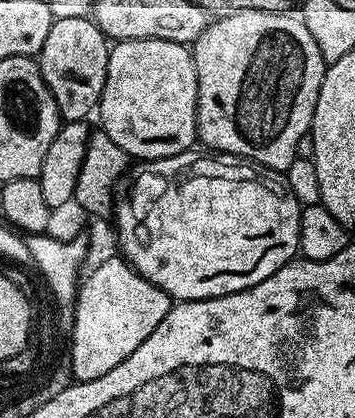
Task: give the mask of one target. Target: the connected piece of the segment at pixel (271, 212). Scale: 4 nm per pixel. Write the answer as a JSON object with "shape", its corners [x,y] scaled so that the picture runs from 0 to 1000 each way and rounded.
{"shape":[[[544,354],[513,364],[501,373],[479,373],[476,378],[442,378],[414,390],[417,407],[406,407],[383,426],[383,438],[372,445],[372,474],[361,474],[349,486],[330,490],[321,502],[321,524],[327,522],[327,560],[338,567],[338,598],[335,605],[346,610],[363,636],[375,646],[386,646],[411,670],[423,670],[448,694],[465,694],[476,708],[490,718],[504,718],[510,725],[544,722],[546,718],[569,718],[572,713],[631,713],[639,703],[656,703],[659,699],[682,699],[693,689],[704,689],[715,679],[727,679],[738,670],[749,670],[763,656],[772,656],[806,636],[811,627],[825,624],[837,615],[845,593],[845,481],[814,459],[808,443],[786,423],[758,421],[741,404],[724,402],[718,395],[701,392],[687,383],[648,383],[639,368],[611,368],[606,364],[575,364],[566,373],[561,356]]]}

